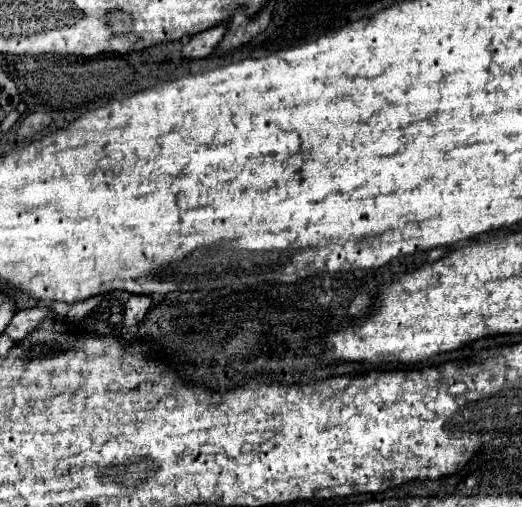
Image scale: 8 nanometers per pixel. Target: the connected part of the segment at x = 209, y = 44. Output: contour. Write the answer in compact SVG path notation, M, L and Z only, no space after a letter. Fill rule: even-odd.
M219 24L215 28L209 28L205 32L199 32L195 36L189 38L189 42L183 46L183 56L185 60L199 60L199 58L207 58L211 54L211 50L215 48L215 44L223 38L225 34L225 24Z

